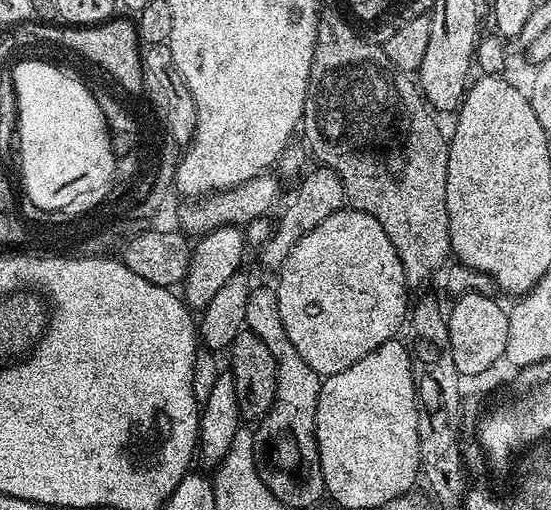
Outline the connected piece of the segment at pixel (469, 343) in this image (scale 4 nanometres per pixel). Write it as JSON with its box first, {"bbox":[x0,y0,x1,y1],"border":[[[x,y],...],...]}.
{"bbox":[446,293,509,375],"border":[[[468,293],[454,300],[446,316],[453,362],[460,375],[484,372],[502,359],[509,337],[508,312],[495,299],[484,293]]]}

